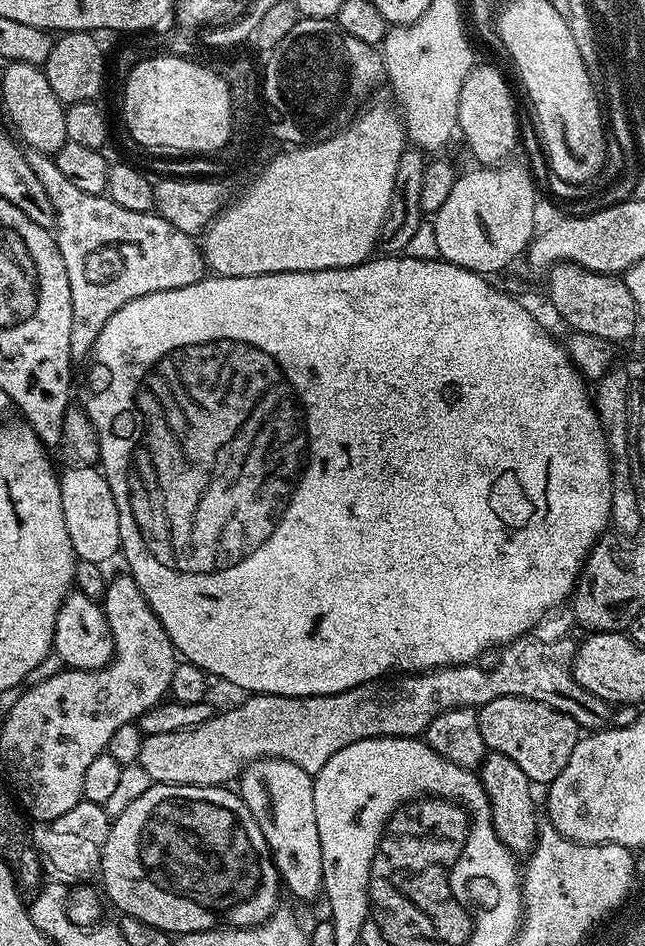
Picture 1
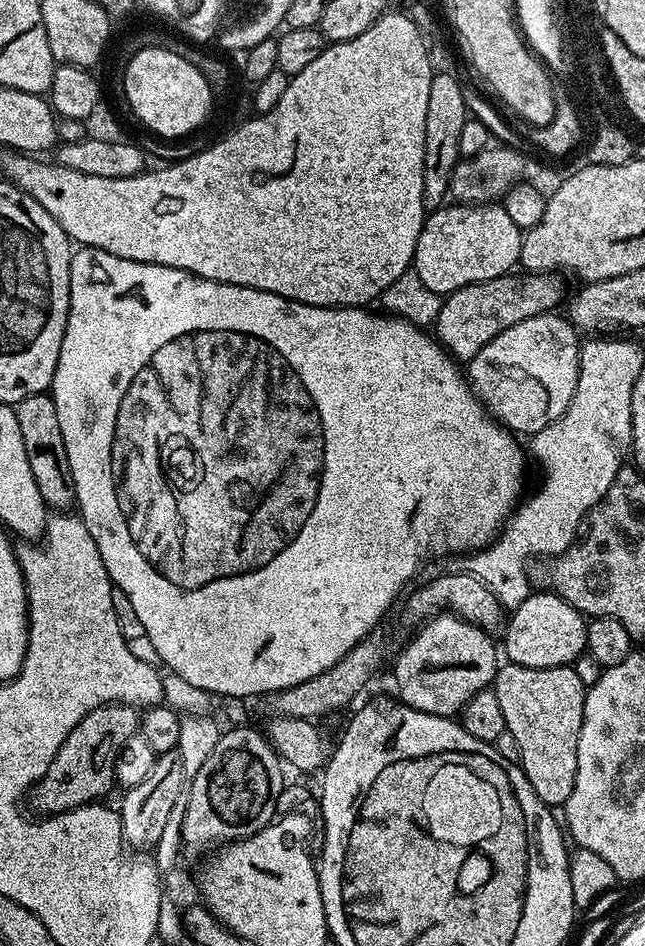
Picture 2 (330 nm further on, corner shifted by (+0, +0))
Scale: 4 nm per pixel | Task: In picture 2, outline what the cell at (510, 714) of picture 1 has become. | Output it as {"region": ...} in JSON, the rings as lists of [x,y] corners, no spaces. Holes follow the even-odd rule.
{"region":[[[511,662],[505,665],[497,671],[494,691],[502,706],[505,729],[518,742],[518,763],[543,804],[562,806],[570,798],[574,774],[578,774],[578,734],[582,734],[586,691],[582,678],[572,666],[531,668]]]}

